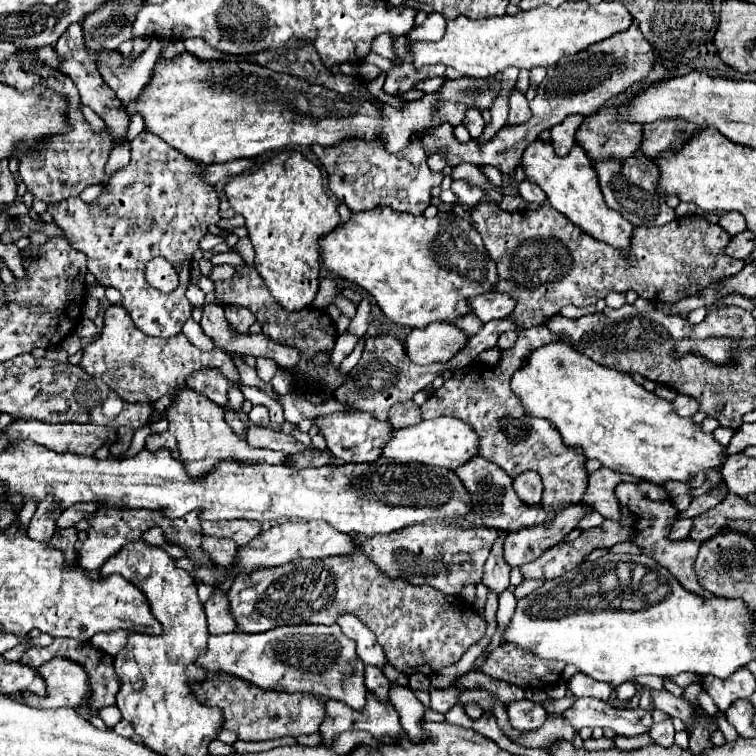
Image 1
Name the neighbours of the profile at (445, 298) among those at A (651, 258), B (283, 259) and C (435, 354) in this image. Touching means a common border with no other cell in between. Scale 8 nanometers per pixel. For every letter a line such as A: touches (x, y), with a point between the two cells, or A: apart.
A: touches (489, 255)
B: touches (319, 238)
C: touches (430, 323)

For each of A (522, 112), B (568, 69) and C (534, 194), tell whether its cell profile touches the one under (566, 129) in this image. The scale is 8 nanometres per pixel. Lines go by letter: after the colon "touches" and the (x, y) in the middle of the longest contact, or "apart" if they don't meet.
A: apart
B: touches (566, 117)
C: apart

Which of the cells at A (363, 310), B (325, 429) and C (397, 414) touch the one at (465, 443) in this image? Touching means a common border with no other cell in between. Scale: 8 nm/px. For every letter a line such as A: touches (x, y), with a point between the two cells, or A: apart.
A: apart
B: touches (386, 443)
C: touches (407, 426)

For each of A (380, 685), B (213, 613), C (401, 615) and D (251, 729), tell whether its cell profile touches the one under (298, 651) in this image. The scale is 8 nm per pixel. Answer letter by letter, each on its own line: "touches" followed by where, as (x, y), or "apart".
A: touches (363, 678)
B: touches (222, 633)
C: touches (285, 624)
D: touches (263, 688)

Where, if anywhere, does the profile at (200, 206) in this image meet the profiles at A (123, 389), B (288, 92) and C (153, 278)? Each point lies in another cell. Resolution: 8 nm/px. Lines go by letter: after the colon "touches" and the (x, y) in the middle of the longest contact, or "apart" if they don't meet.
A: touches (144, 331)
B: touches (173, 147)
C: touches (171, 265)

